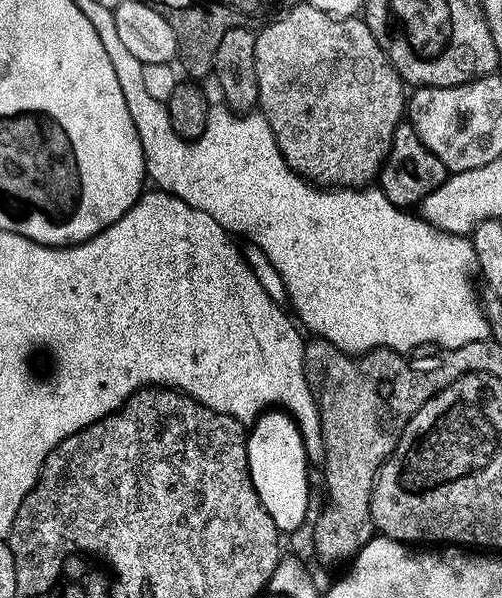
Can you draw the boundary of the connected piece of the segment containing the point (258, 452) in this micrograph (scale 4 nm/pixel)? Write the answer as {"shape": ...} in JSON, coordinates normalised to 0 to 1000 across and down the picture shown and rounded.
{"shape":[[[558,682],[526,687],[502,707],[492,726],[492,769],[500,803],[508,809],[508,823],[524,849],[532,849],[532,860],[540,863],[540,870],[548,870],[552,885],[562,890],[596,885],[616,860],[616,773],[608,768],[608,744],[612,744],[612,734],[594,716],[592,704]]]}

